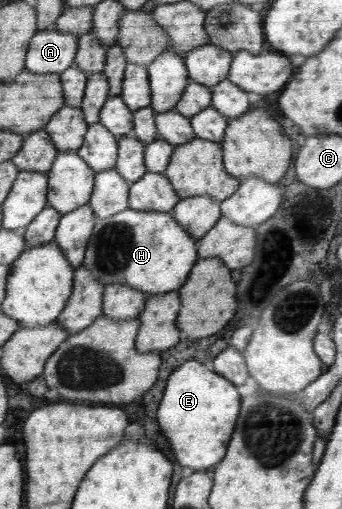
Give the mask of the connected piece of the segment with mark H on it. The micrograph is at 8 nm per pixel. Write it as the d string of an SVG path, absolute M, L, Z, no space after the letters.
M127 208L117 215L103 220L97 220L93 234L90 236L87 247L86 260L82 265L91 270L95 278L103 282L103 285L130 285L131 289L138 289L147 297L159 295L170 291L178 291L190 277L194 265L199 260L197 240L173 218L168 212L143 212Z

